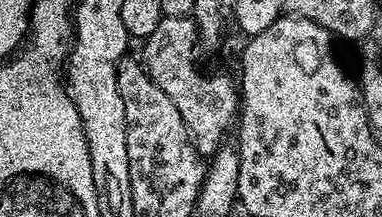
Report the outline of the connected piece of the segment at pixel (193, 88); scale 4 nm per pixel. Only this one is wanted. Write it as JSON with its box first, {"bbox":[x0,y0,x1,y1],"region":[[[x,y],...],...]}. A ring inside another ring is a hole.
{"bbox":[142,16,238,158],"region":[[[191,16],[186,17],[166,17],[160,18],[158,27],[143,42],[144,57],[142,64],[148,70],[151,77],[159,89],[166,91],[170,95],[170,103],[178,107],[178,115],[182,115],[184,126],[192,138],[192,145],[201,158],[211,158],[212,154],[225,142],[228,128],[233,128],[234,122],[238,117],[238,85],[235,80],[232,81],[224,73],[203,73],[196,66],[196,45],[198,49],[198,32],[196,30],[195,20]]]}

